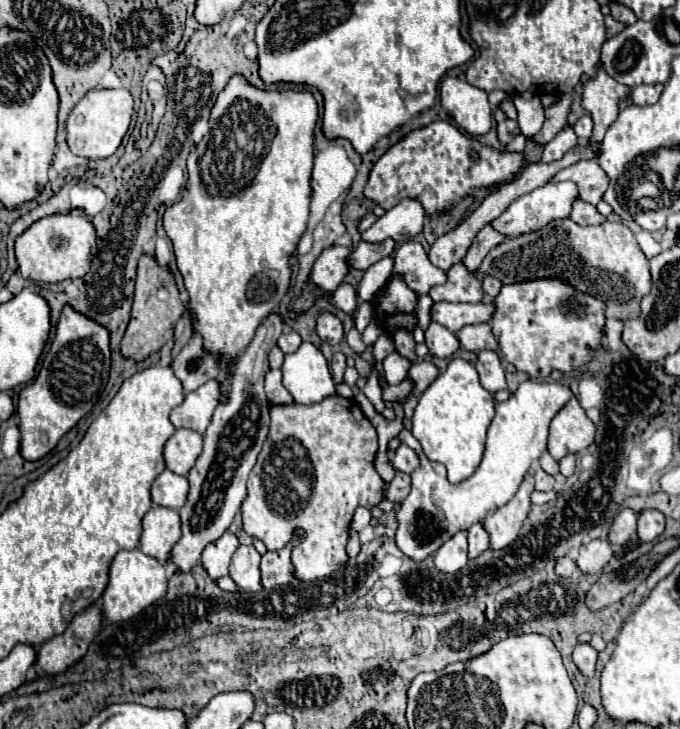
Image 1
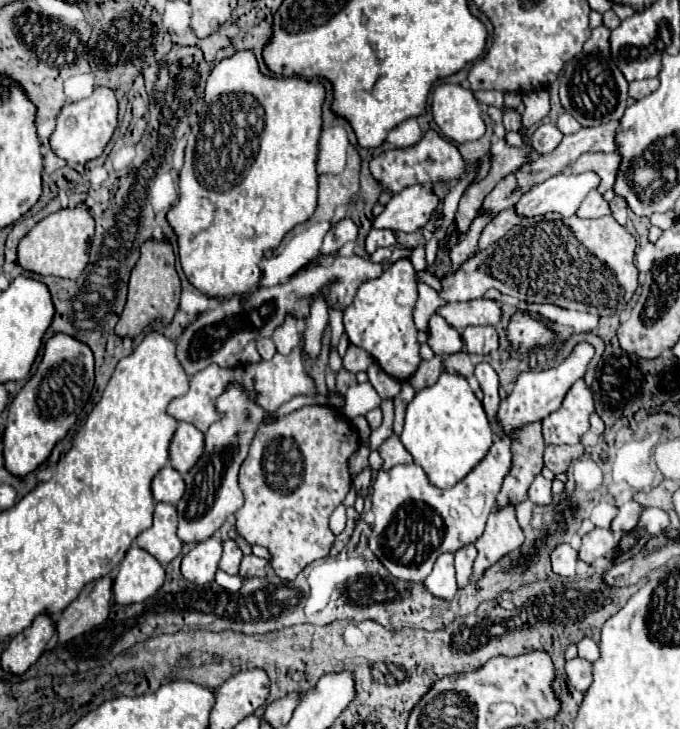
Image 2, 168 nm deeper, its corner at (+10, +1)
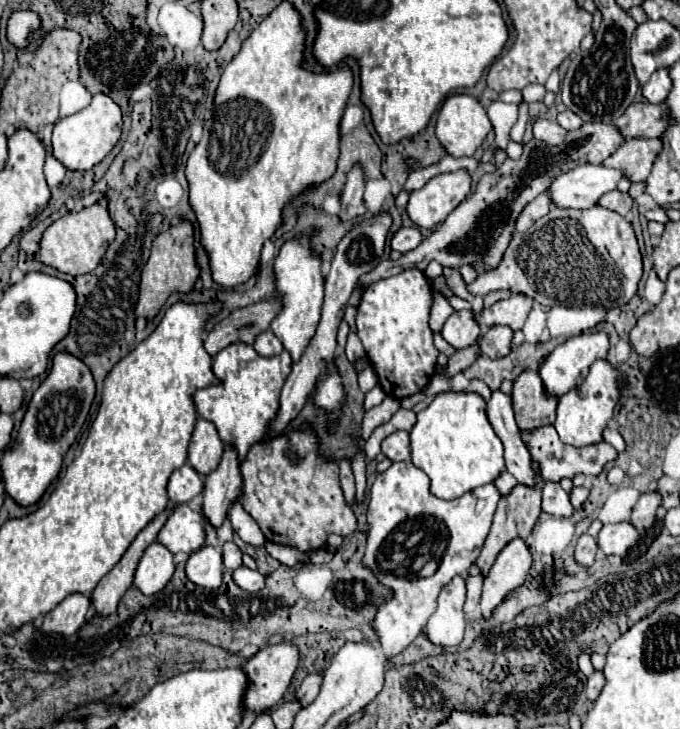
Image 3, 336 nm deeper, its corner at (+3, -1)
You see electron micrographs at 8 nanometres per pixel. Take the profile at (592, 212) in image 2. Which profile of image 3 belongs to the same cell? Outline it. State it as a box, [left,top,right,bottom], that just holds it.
[599,189,633,217]

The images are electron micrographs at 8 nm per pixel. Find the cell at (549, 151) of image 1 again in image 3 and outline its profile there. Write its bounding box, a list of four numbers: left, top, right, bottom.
[533,119,567,145]

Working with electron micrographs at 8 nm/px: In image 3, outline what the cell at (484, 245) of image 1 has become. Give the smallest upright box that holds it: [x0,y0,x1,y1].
[517,191,553,231]

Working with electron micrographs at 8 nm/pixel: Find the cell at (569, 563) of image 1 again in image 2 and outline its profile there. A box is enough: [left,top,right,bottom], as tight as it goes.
[552,545,576,575]

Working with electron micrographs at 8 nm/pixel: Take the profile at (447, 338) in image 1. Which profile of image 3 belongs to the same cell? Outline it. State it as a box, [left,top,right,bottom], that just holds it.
[441,309,481,349]

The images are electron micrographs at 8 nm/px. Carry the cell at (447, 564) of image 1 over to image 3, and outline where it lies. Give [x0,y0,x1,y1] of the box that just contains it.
[425,575,465,647]

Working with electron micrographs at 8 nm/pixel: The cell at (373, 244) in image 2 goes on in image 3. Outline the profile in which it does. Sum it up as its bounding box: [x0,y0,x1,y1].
[391,227,423,253]

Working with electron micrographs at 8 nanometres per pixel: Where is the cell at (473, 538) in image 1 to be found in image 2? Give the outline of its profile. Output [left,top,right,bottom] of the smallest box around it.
[456,545,476,587]

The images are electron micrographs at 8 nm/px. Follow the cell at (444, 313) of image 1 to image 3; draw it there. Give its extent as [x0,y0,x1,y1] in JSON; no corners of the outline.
[477,295,533,331]

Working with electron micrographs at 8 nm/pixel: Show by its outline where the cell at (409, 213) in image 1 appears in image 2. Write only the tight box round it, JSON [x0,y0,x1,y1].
[372,185,438,233]

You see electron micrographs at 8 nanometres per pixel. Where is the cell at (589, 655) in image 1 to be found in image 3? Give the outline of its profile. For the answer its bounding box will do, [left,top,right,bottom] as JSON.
[587,671,605,701]

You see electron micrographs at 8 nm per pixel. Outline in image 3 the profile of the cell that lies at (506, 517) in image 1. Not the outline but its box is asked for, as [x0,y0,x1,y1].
[481,539,531,619]

